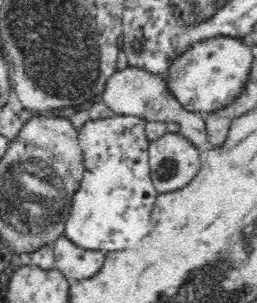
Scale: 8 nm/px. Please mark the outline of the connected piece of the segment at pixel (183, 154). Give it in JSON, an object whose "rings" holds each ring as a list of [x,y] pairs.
{"rings":[[[165,133],[148,146],[150,177],[158,194],[187,186],[201,168],[197,147],[180,133]]]}

